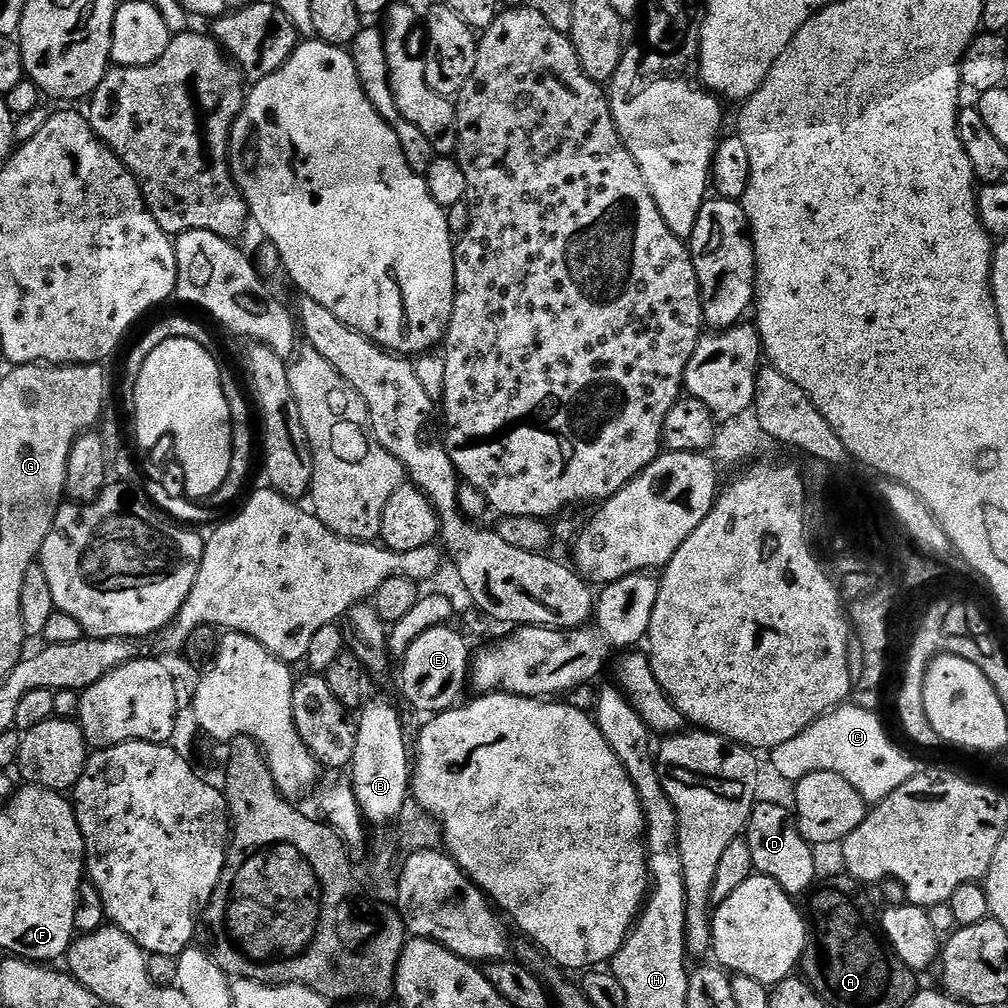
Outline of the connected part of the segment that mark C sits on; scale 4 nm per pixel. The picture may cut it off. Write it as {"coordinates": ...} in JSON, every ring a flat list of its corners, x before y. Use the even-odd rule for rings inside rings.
{"coordinates":[[855,706,833,708,802,730,798,738,790,738,790,742,782,742,782,746,771,749,772,768,789,782,801,780,806,774,815,772,838,774,846,778,846,782,850,782,850,786,854,786,864,800,884,800,916,775,918,765,888,737,880,718,877,713]]}

